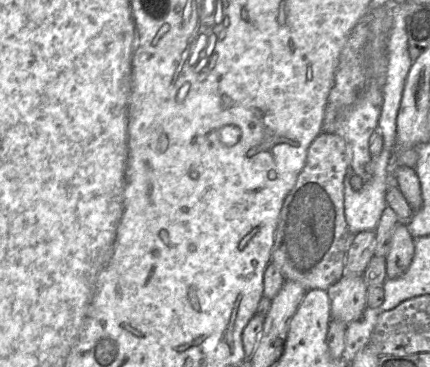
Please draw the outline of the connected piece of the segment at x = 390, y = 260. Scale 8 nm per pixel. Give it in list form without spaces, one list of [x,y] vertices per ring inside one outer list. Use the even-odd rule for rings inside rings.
[[[399,221],[394,228],[385,257],[388,279],[398,278],[406,272],[414,256],[414,240],[406,224]]]

